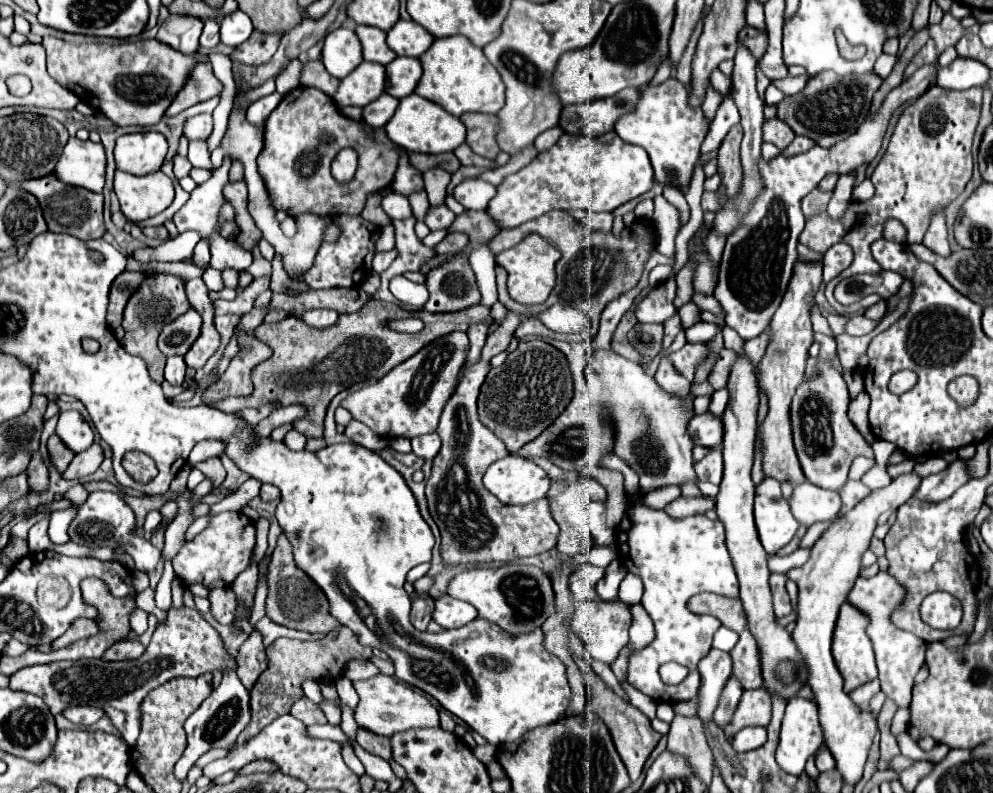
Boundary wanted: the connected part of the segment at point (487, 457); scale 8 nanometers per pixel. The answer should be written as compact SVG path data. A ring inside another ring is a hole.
M506 311L504 321L486 339L480 363L476 363L466 373L466 377L458 385L456 393L448 399L448 403L442 411L438 429L436 429L436 433L442 439L442 447L440 447L440 453L432 459L432 475L426 481L426 497L428 497L430 515L434 517L436 525L440 527L442 561L446 565L465 565L467 569L464 571L476 569L476 567L498 569L508 563L510 565L516 563L516 559L520 559L520 557L530 557L530 555L550 551L556 547L556 543L560 539L562 525L584 527L586 531L590 531L589 523L583 523L589 521L589 515L581 516L585 520L578 520L575 516L567 518L566 511L568 510L562 510L553 499L548 501L548 497L544 497L536 503L530 503L530 505L504 505L482 483L486 469L494 461L506 457L508 449L478 419L476 399L480 393L480 385L484 383L484 377L490 371L490 365L488 365L490 357L502 353L510 345L512 335L522 321L524 321L524 317L520 313Z

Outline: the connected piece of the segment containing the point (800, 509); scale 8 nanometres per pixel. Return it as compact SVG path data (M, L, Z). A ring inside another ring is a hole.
M804 481L794 487L788 505L792 515L806 527L810 527L816 521L836 517L842 507L840 495L836 491L826 491L822 487L812 485L810 481Z

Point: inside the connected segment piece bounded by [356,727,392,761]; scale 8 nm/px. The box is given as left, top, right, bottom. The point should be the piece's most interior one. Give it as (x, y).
(378, 744)

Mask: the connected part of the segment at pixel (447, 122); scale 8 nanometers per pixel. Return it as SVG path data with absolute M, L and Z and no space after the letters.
M416 93L400 99L400 109L396 111L396 117L388 121L386 133L396 145L416 153L446 153L446 151L454 151L466 141L466 127L458 117L452 117L440 105L424 97L418 97Z

